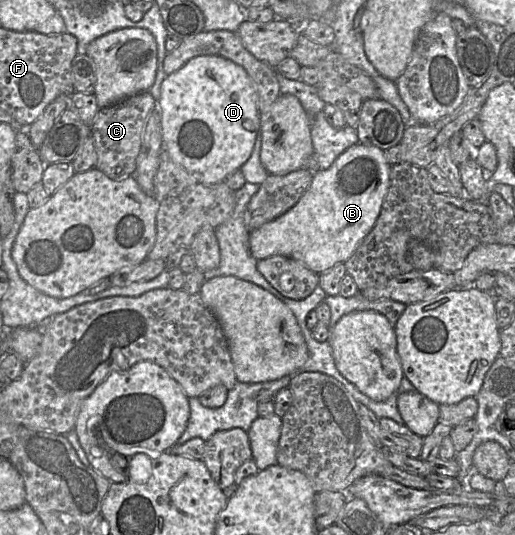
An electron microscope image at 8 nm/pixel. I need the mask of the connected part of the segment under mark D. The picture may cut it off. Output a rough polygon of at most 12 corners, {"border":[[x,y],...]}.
{"border":[[197,56],[167,75],[163,147],[204,185],[250,158],[245,69]]}

